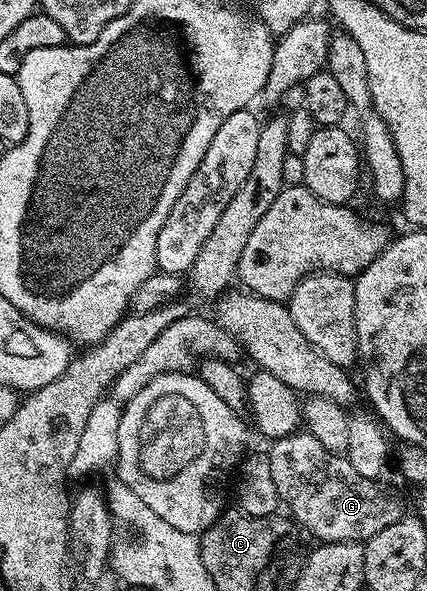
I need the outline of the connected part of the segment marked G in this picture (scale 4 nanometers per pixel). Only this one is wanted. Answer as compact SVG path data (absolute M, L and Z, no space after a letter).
M296 433L274 440L267 455L282 506L287 506L291 510L290 518L309 534L316 535L319 543L349 541L364 544L405 514L405 508L382 487L381 482L361 476L353 469L346 454L325 448L310 433Z

